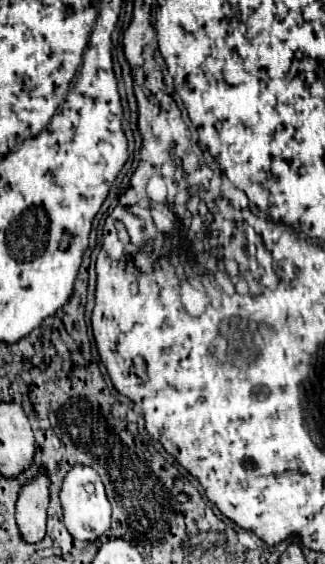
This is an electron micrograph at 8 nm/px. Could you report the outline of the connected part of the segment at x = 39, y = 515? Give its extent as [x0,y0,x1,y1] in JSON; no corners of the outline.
[17,471,51,543]

